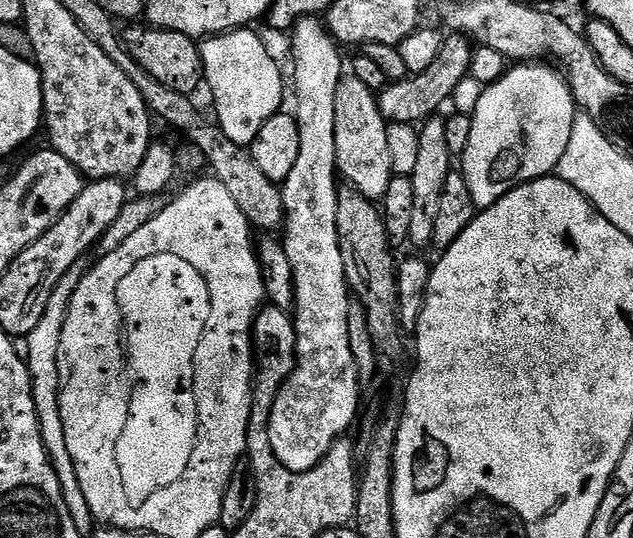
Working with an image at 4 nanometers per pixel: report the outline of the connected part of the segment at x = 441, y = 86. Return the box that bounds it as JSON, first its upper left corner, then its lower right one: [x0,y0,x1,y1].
[378,34,473,125]

